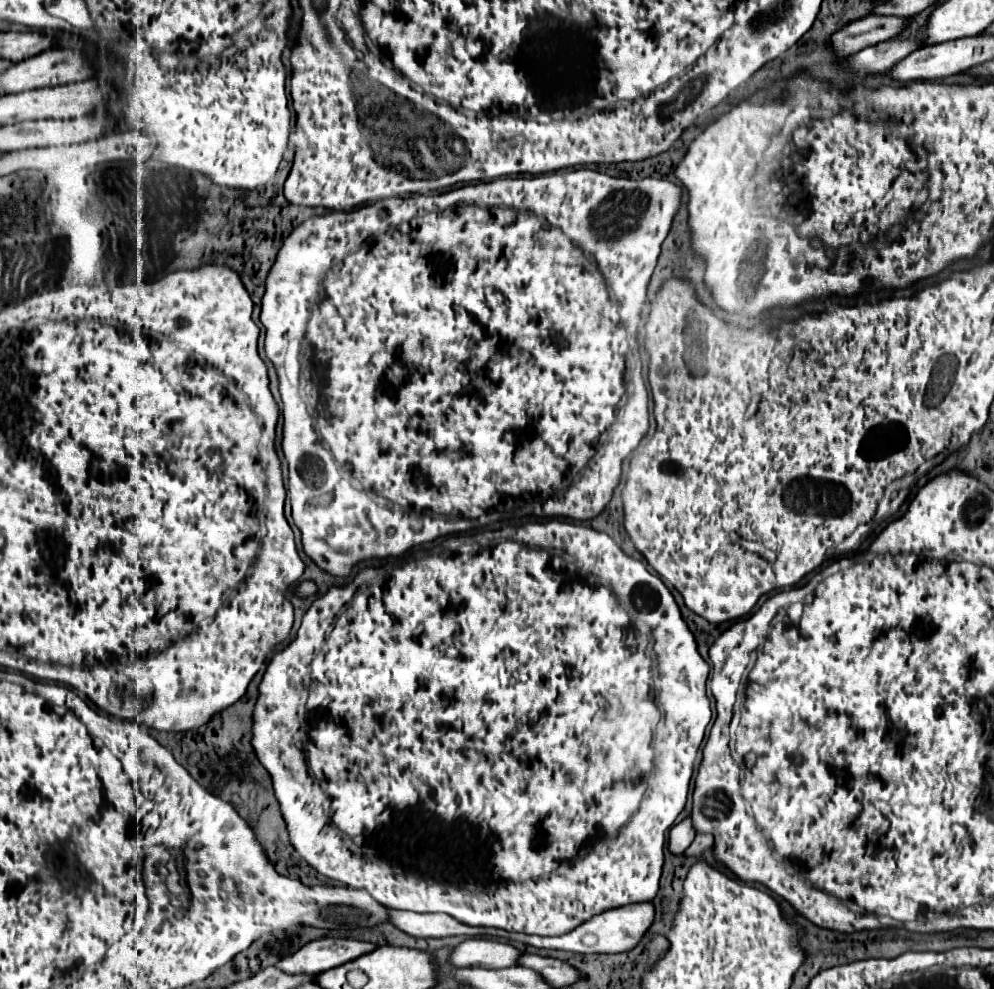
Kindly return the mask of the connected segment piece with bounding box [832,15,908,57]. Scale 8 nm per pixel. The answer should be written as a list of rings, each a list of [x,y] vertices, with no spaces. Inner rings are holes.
[[[868,15],[862,17],[862,21],[850,21],[848,25],[840,27],[838,33],[832,33],[832,47],[842,57],[848,57],[850,53],[858,53],[864,47],[888,41],[890,37],[898,35],[906,23],[908,19],[902,17]]]

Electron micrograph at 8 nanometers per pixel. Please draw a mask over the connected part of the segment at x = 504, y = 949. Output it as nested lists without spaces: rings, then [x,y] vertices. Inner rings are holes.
[[[466,939],[450,955],[454,967],[512,967],[516,965],[520,951],[510,943],[490,941],[490,939]]]

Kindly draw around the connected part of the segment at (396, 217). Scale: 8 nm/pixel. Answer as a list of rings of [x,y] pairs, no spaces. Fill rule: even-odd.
[[[576,169],[576,171],[556,171],[556,173],[546,173],[546,175],[536,175],[536,177],[516,177],[516,179],[496,179],[496,181],[492,181],[492,183],[478,183],[478,185],[466,185],[466,187],[460,187],[460,189],[454,189],[454,191],[450,191],[450,193],[444,193],[444,195],[432,195],[432,197],[426,197],[426,195],[414,195],[414,197],[408,197],[408,199],[400,199],[400,197],[396,197],[396,199],[382,199],[382,201],[376,201],[376,203],[372,203],[372,205],[366,205],[366,207],[362,207],[362,209],[356,209],[356,211],[350,211],[350,213],[328,213],[328,215],[322,215],[322,217],[312,217],[312,219],[308,219],[308,221],[304,221],[304,223],[302,223],[302,225],[298,225],[298,227],[296,227],[296,229],[294,229],[294,231],[292,231],[292,233],[290,233],[290,235],[288,235],[288,237],[286,237],[286,241],[284,241],[284,245],[282,245],[282,249],[280,249],[280,251],[278,251],[278,257],[276,257],[276,263],[274,263],[274,265],[272,265],[272,269],[270,269],[270,275],[268,275],[268,279],[266,279],[266,283],[265,283],[265,293],[264,293],[264,295],[263,295],[263,297],[262,297],[262,313],[260,313],[260,321],[262,321],[262,325],[264,325],[264,327],[266,327],[266,341],[264,341],[264,351],[266,351],[266,357],[268,357],[268,359],[270,359],[270,361],[272,361],[272,363],[274,363],[274,367],[276,367],[276,373],[278,373],[278,389],[280,389],[280,397],[282,397],[282,415],[284,415],[284,437],[282,437],[282,453],[284,453],[284,457],[286,457],[286,461],[288,461],[288,480],[287,480],[287,481],[286,481],[286,483],[285,483],[285,487],[286,487],[286,490],[287,490],[287,495],[289,495],[289,497],[290,497],[290,501],[291,501],[291,507],[292,507],[292,517],[294,517],[294,523],[295,523],[295,525],[296,525],[296,527],[298,527],[298,529],[300,529],[300,533],[302,533],[302,547],[304,547],[304,553],[306,553],[306,555],[308,555],[308,557],[310,557],[310,559],[312,559],[312,561],[314,561],[314,563],[316,563],[316,565],[318,565],[318,567],[322,567],[322,569],[324,569],[324,571],[328,571],[328,573],[332,573],[332,575],[342,575],[342,577],[346,577],[346,575],[348,575],[348,573],[350,573],[350,569],[352,569],[352,567],[354,567],[354,565],[356,565],[356,563],[358,563],[358,561],[362,561],[362,559],[368,559],[368,557],[388,557],[388,555],[402,555],[402,553],[404,553],[404,551],[406,551],[406,549],[410,549],[410,547],[414,547],[414,545],[420,545],[420,543],[427,543],[427,542],[432,542],[432,541],[434,541],[434,540],[435,540],[435,539],[437,539],[437,538],[438,538],[438,537],[441,537],[441,536],[446,536],[446,535],[448,535],[448,533],[454,533],[454,531],[456,531],[456,525],[458,525],[458,523],[460,523],[460,521],[464,521],[464,519],[476,519],[476,521],[478,521],[478,523],[480,523],[480,525],[486,525],[486,523],[492,523],[492,521],[504,521],[504,519],[498,519],[498,515],[502,515],[502,517],[506,517],[506,521],[514,521],[514,519],[522,519],[522,517],[528,517],[528,515],[536,515],[536,517],[570,517],[570,519],[578,519],[578,521],[584,521],[584,519],[592,519],[592,517],[596,517],[596,515],[598,515],[598,513],[600,513],[600,511],[602,511],[602,509],[604,509],[604,507],[606,507],[606,505],[608,505],[608,501],[610,501],[610,497],[612,497],[612,491],[614,491],[614,487],[616,487],[616,485],[618,485],[618,481],[620,481],[620,465],[622,465],[622,459],[624,459],[624,457],[626,457],[626,455],[628,455],[628,453],[630,453],[630,451],[632,451],[632,449],[634,449],[634,447],[638,447],[638,443],[640,443],[640,439],[642,439],[642,437],[644,437],[644,435],[646,435],[646,431],[648,431],[648,430],[649,430],[649,413],[648,413],[648,402],[647,402],[647,399],[648,399],[648,400],[649,400],[649,394],[648,394],[648,391],[647,391],[647,388],[646,388],[646,387],[644,387],[644,385],[642,385],[642,383],[644,383],[644,384],[645,384],[645,381],[642,381],[642,377],[640,377],[640,369],[642,369],[642,365],[640,365],[640,353],[638,353],[638,347],[636,347],[636,349],[634,349],[634,347],[632,347],[632,345],[630,345],[630,343],[628,343],[628,338],[637,338],[637,336],[638,336],[638,329],[639,329],[639,328],[640,328],[640,324],[642,324],[642,323],[643,323],[643,320],[642,320],[642,315],[641,315],[641,322],[640,322],[640,309],[642,309],[642,305],[644,305],[644,301],[646,301],[646,285],[648,285],[648,281],[650,281],[650,275],[652,275],[652,271],[654,271],[654,267],[656,267],[656,259],[658,259],[658,255],[660,255],[660,245],[662,245],[662,241],[664,241],[664,239],[666,239],[666,235],[668,235],[668,231],[670,231],[670,225],[672,225],[672,219],[674,219],[674,215],[676,215],[676,211],[678,211],[678,209],[680,209],[680,203],[682,203],[682,187],[680,187],[680,185],[676,185],[676,183],[670,183],[670,181],[666,181],[666,179],[652,179],[652,177],[646,177],[646,179],[622,179],[622,177],[610,177],[610,175],[604,175],[604,173],[598,173],[598,171],[590,171],[590,169]],[[346,249],[356,249],[356,251],[354,251],[354,253],[350,253],[350,255],[346,255]],[[310,315],[314,315],[314,317],[316,317],[316,321],[324,321],[324,325],[326,325],[326,323],[328,323],[328,325],[330,325],[330,345],[326,345],[326,343],[324,343],[324,339],[322,339],[322,337],[320,337],[320,327],[316,327],[316,325],[318,325],[318,323],[316,323],[316,321],[314,321],[314,319],[312,319],[312,321],[310,321]],[[308,329],[310,329],[310,331],[312,331],[312,333],[314,333],[314,335],[312,335],[312,337],[310,337],[310,341],[308,341],[308,343],[310,343],[310,349],[308,349],[308,347],[306,347],[306,345],[307,345],[307,341],[306,341],[306,339],[305,339],[305,337],[306,337],[306,331],[308,331]],[[314,351],[324,351],[324,357],[326,357],[326,359],[324,359],[324,357],[318,357],[318,355],[314,355]],[[309,353],[312,353],[312,361],[314,361],[314,365],[312,365],[312,364],[310,364],[310,363],[309,363],[309,364],[308,364],[308,365],[307,365],[307,364],[303,364],[303,362],[302,362],[302,361],[304,361],[304,359],[305,359],[305,361],[306,361],[306,359],[307,359],[307,357],[309,357],[309,356],[306,356],[306,355],[305,355],[305,354],[307,354],[307,355],[308,355],[308,354],[309,354]]]

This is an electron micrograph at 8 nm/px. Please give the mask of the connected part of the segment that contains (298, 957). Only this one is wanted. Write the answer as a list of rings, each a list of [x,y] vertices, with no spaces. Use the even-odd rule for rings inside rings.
[[[318,939],[310,941],[296,953],[280,959],[276,963],[278,969],[284,969],[284,973],[322,973],[334,967],[340,967],[342,963],[348,963],[364,953],[374,951],[376,945],[354,941],[354,939]]]

